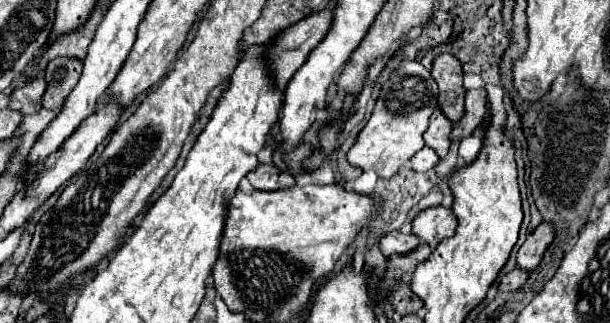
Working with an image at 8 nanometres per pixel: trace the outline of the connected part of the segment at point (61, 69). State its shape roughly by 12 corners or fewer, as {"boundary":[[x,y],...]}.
{"boundary":[[76,57],[52,59],[46,67],[44,107],[62,107],[82,73]]}

